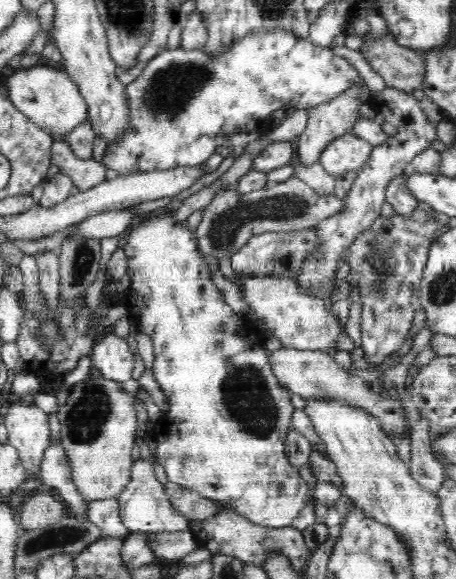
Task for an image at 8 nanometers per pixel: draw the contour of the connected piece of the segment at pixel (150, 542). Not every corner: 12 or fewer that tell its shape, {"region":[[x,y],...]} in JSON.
{"region":[[190,527],[145,532],[161,561],[179,560],[199,547]]}

